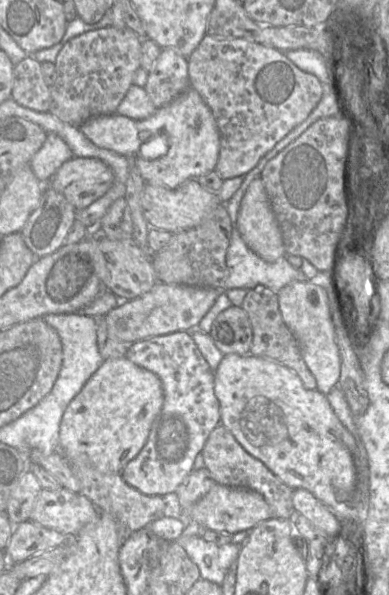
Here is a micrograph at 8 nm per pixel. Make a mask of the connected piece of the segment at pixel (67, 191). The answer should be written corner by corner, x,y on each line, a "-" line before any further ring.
73,157
57,170
49,183
76,210
82,210
103,197
113,180
113,171
99,158

